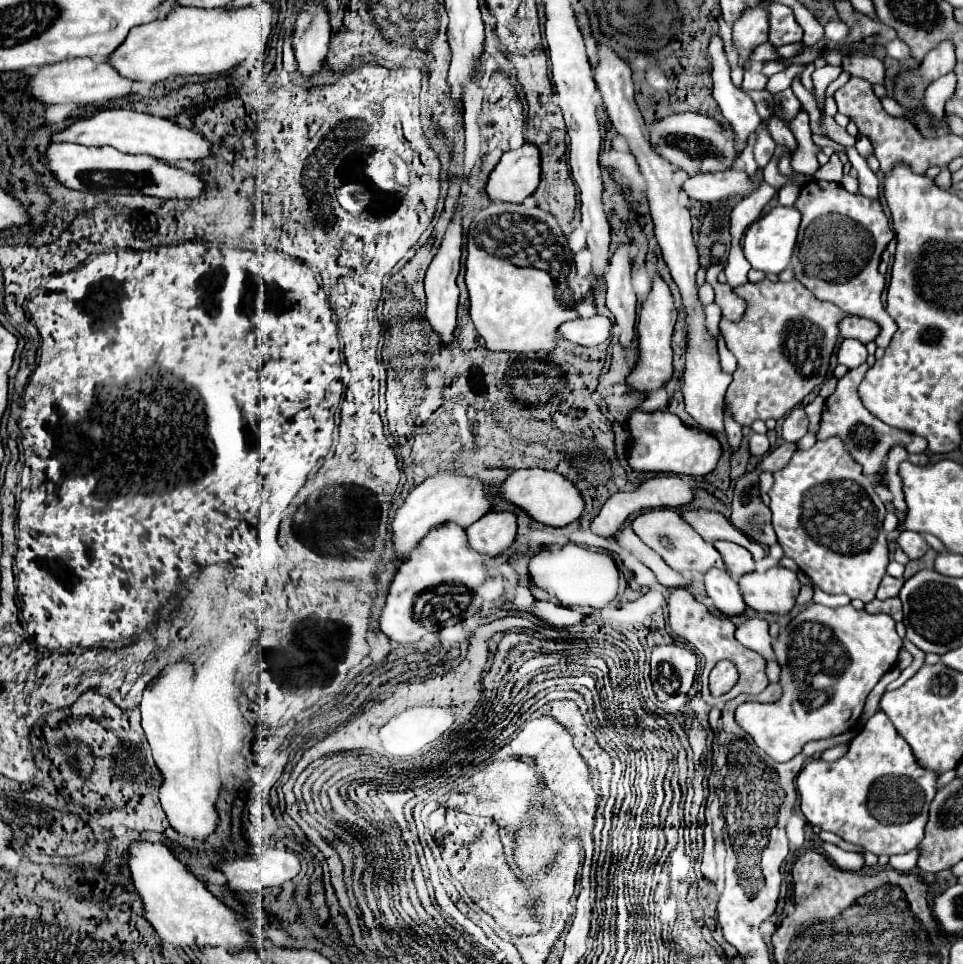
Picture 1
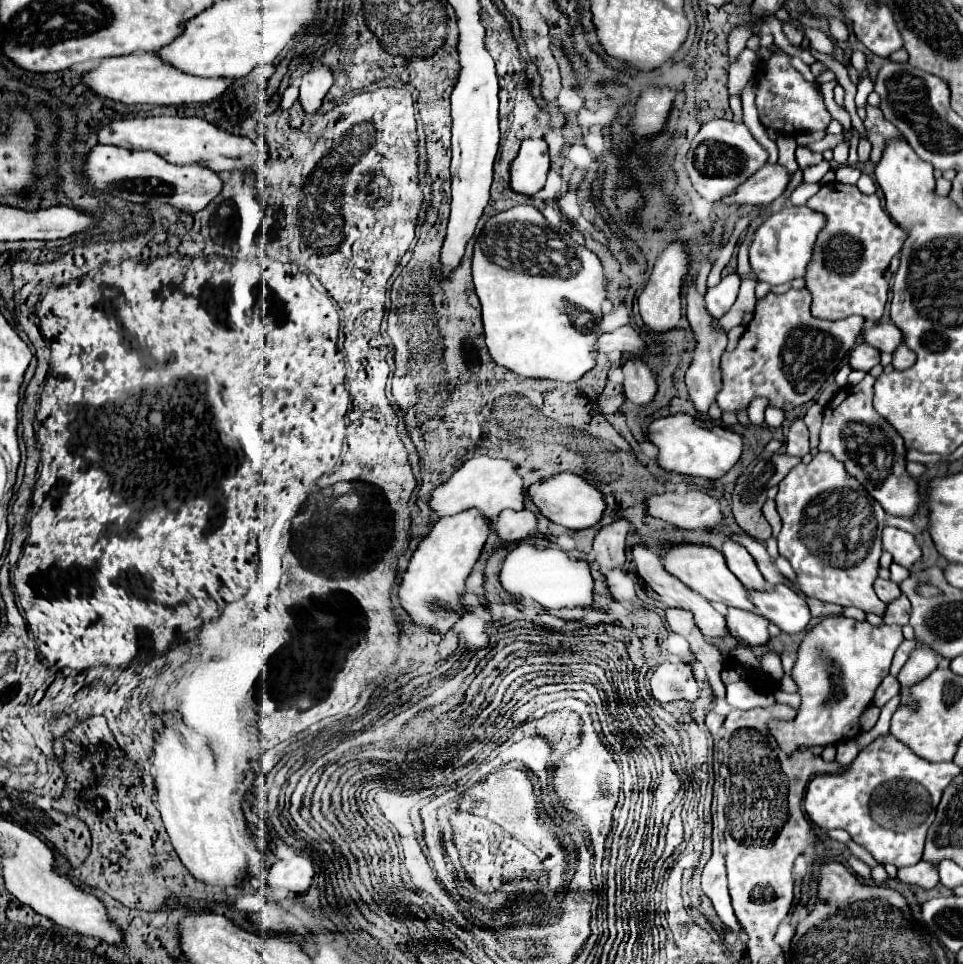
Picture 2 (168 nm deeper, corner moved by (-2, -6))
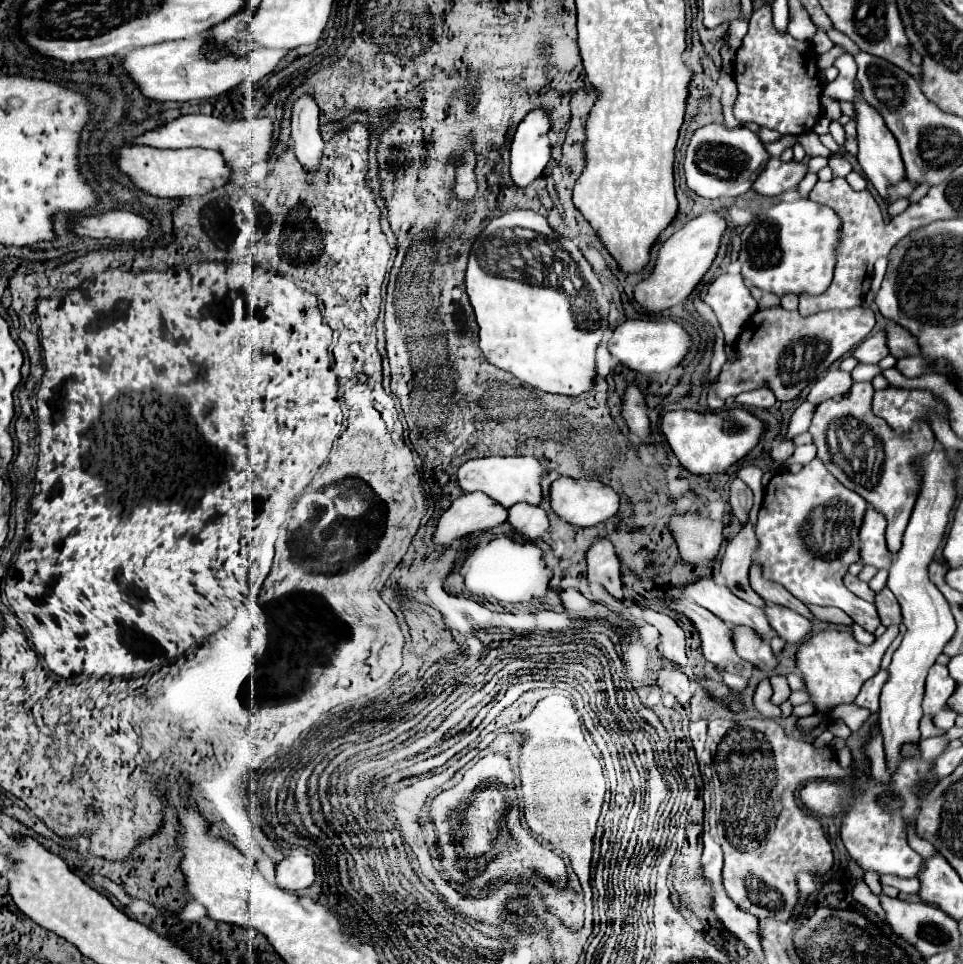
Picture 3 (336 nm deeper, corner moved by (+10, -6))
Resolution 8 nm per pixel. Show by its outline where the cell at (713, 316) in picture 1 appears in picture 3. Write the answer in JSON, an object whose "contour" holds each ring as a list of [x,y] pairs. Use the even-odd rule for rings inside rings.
{"contour":[[[721,274],[715,278],[709,284],[705,302],[713,308],[727,344],[735,344],[745,324],[757,312],[757,302],[741,274]]]}

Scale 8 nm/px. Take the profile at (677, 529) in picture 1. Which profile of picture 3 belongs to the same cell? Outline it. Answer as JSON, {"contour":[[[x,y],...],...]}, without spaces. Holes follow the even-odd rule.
{"contour":[[[711,578],[687,584],[683,588],[683,596],[687,600],[707,608],[709,612],[719,616],[729,626],[747,626],[763,638],[771,632],[767,616],[763,614],[761,608],[755,608],[755,606],[743,602],[741,598],[731,594],[725,586],[715,584]]]}

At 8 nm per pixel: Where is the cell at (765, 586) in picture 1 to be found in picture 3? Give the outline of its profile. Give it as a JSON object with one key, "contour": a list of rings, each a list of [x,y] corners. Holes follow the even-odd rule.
{"contour":[[[769,604],[763,610],[771,622],[771,628],[775,632],[779,632],[779,636],[789,644],[801,644],[813,628],[813,624],[807,618],[803,618],[801,614],[795,614],[793,610],[787,610],[783,606]]]}

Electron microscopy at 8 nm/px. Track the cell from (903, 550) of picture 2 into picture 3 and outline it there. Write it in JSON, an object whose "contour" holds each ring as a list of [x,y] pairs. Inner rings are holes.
{"contour":[[[867,508],[865,516],[863,516],[863,524],[859,530],[859,538],[861,538],[861,560],[867,566],[875,566],[875,568],[883,568],[887,570],[891,566],[891,554],[885,546],[885,516],[875,510],[875,508]]]}

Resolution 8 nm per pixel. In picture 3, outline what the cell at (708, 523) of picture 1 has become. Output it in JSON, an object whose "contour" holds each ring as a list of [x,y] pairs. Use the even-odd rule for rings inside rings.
{"contour":[[[753,566],[753,568],[751,568],[751,572],[749,572],[749,580],[751,580],[751,588],[753,588],[759,596],[763,596],[763,600],[767,600],[767,602],[771,602],[771,604],[779,604],[779,606],[791,608],[791,610],[795,610],[797,614],[805,616],[807,620],[817,622],[815,616],[811,614],[811,610],[809,610],[801,600],[797,600],[791,592],[787,592],[783,586],[775,584],[775,582],[771,582],[771,580],[761,578],[761,574],[759,574],[759,566]]]}

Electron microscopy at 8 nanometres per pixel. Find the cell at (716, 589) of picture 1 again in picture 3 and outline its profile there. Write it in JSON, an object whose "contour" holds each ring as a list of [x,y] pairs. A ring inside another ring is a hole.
{"contour":[[[735,626],[733,628],[733,642],[735,642],[737,654],[743,660],[751,662],[757,670],[773,672],[777,668],[779,660],[771,652],[769,644],[763,638],[759,638],[759,634],[755,634],[753,630],[747,630],[745,626]]]}

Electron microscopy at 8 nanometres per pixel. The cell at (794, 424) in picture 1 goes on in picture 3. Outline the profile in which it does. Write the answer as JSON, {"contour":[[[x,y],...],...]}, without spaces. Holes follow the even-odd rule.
{"contour":[[[785,440],[785,442],[777,444],[777,446],[771,450],[771,460],[773,460],[773,462],[783,462],[783,460],[787,460],[787,458],[793,454],[793,450],[795,450],[793,442],[791,442],[791,440]]]}

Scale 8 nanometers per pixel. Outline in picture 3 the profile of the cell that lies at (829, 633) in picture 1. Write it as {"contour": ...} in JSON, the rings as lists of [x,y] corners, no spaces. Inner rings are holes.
{"contour":[[[889,626],[887,632],[881,638],[875,640],[873,646],[863,646],[849,632],[823,630],[819,634],[809,636],[799,646],[799,650],[797,650],[797,668],[803,674],[803,680],[805,680],[805,686],[807,686],[807,692],[811,696],[811,700],[821,710],[815,716],[801,718],[801,730],[803,732],[811,732],[821,720],[827,718],[823,714],[823,710],[833,708],[837,704],[849,704],[849,702],[855,700],[855,696],[859,694],[863,682],[879,672],[881,658],[885,654],[885,650],[889,648],[889,644],[897,638],[897,634],[899,634],[899,626]]]}

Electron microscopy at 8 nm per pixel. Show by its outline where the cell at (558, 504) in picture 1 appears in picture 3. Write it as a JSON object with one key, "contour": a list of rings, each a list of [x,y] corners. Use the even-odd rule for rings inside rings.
{"contour":[[[559,478],[551,486],[551,508],[555,510],[555,514],[559,518],[563,518],[565,522],[569,522],[573,526],[595,526],[617,514],[619,494],[611,486],[605,486],[599,480]]]}

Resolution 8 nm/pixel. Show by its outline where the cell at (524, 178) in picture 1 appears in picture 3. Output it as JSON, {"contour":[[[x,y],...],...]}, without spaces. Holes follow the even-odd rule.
{"contour":[[[533,108],[521,122],[511,144],[511,178],[519,188],[539,178],[551,160],[549,110]]]}

